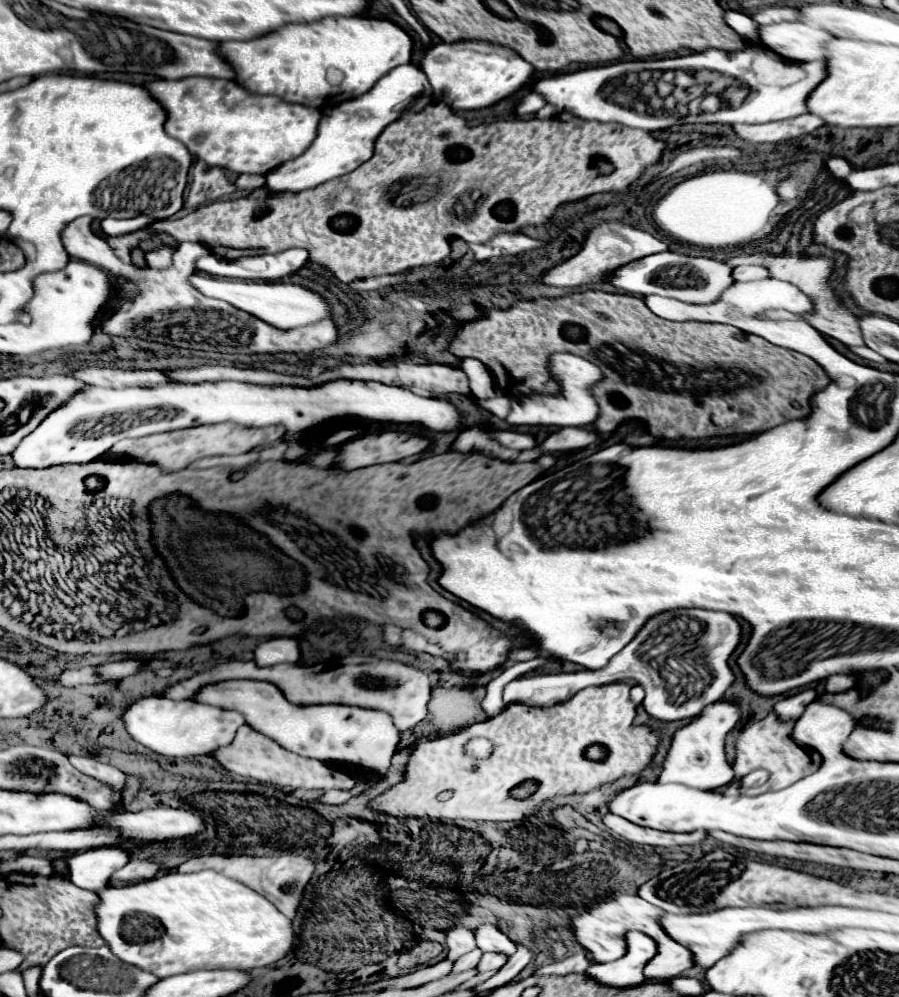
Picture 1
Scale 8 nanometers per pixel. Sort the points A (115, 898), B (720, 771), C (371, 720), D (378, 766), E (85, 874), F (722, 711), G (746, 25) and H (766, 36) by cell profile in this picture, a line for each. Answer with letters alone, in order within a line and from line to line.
A
B F
C D
E
G
H

